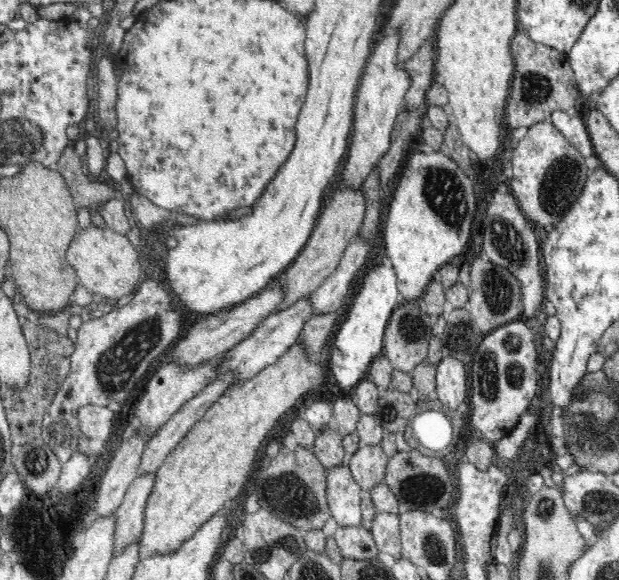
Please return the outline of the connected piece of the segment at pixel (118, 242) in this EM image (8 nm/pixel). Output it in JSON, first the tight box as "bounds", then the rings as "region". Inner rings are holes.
{"bounds":[66,223,142,303],"region":[[[91,223],[85,230],[80,229],[66,251],[66,257],[75,269],[81,285],[84,285],[88,292],[100,294],[103,297],[103,303],[104,300],[111,298],[120,300],[125,295],[136,292],[142,281],[140,257],[134,245],[128,237],[116,234],[107,226],[101,230]]]}

